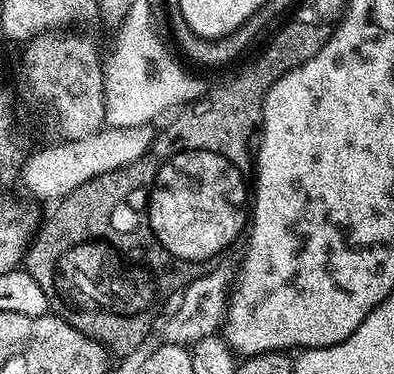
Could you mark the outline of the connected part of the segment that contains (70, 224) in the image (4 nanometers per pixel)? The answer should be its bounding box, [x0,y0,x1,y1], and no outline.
[23,158,159,286]

